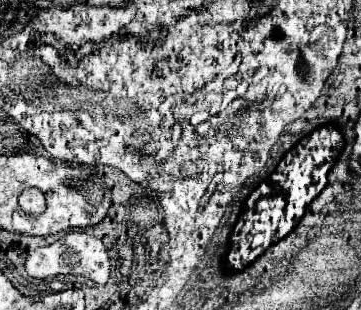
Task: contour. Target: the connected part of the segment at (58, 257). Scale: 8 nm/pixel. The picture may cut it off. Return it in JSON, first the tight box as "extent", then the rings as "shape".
{"extent":[27,233,109,285],"shape":[[[65,233],[63,239],[55,241],[53,245],[39,247],[27,257],[27,273],[35,279],[49,279],[57,275],[81,275],[91,279],[97,285],[105,285],[109,279],[109,255],[101,239],[91,237],[87,233]]]}

